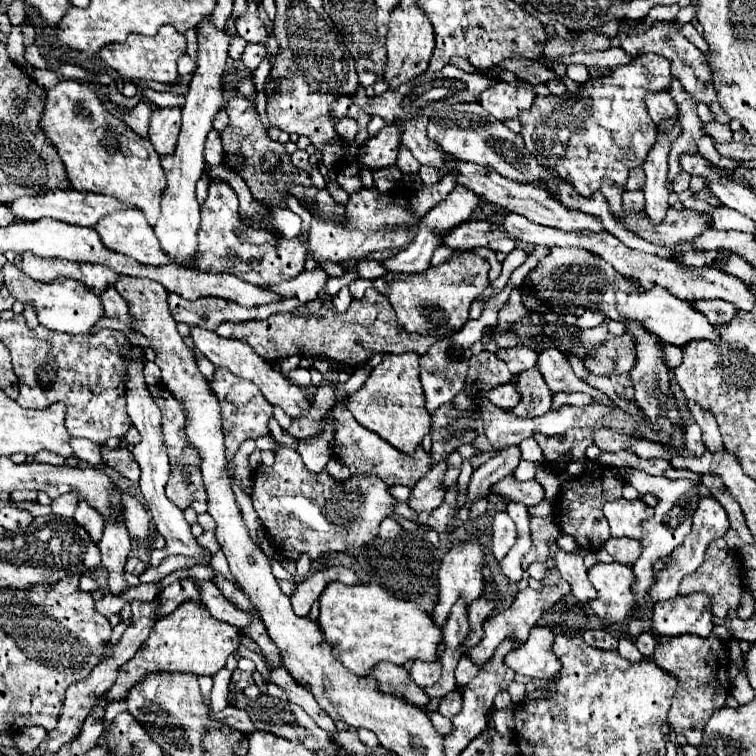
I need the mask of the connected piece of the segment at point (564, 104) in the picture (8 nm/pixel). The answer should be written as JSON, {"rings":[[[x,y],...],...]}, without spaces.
{"rings":[[[654,52],[640,54],[630,64],[614,68],[606,78],[590,78],[582,94],[538,96],[532,108],[520,114],[520,136],[536,160],[572,182],[580,196],[592,196],[604,180],[624,188],[628,172],[642,166],[656,140],[656,124],[648,118],[644,94],[648,90],[668,90],[670,82],[672,74],[666,58]]]}

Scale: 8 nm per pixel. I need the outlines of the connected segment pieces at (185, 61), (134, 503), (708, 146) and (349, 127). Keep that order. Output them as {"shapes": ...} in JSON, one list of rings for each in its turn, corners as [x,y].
{"shapes":[[[[184,54],[184,56],[178,60],[178,72],[180,72],[180,76],[186,78],[186,76],[194,74],[194,70],[196,70],[196,62],[190,60],[190,58]]],[[[122,494],[122,502],[124,502],[124,518],[126,518],[130,538],[146,540],[150,536],[152,522],[150,522],[144,506],[136,498],[132,498],[128,494]]],[[[702,138],[702,140],[698,142],[698,150],[700,150],[700,156],[702,156],[702,158],[706,158],[708,162],[712,162],[714,166],[734,168],[734,162],[732,162],[732,160],[728,160],[728,158],[724,156],[720,156],[720,154],[718,154],[718,150],[716,150],[716,146],[714,146],[714,142],[712,142],[710,138]]],[[[340,118],[340,122],[336,124],[336,132],[346,140],[346,142],[354,142],[354,136],[358,132],[358,122],[354,118]]]]}

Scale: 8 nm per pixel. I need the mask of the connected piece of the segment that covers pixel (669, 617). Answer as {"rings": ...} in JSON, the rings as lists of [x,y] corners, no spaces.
{"rings":[[[688,594],[660,600],[654,604],[650,616],[650,630],[660,636],[708,636],[712,626],[712,612],[706,594]]]}

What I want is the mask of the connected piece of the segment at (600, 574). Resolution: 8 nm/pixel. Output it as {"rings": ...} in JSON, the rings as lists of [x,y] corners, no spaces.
{"rings":[[[594,564],[588,570],[588,578],[598,596],[590,600],[590,608],[606,622],[624,622],[632,616],[636,602],[632,598],[632,570],[626,564]]]}

